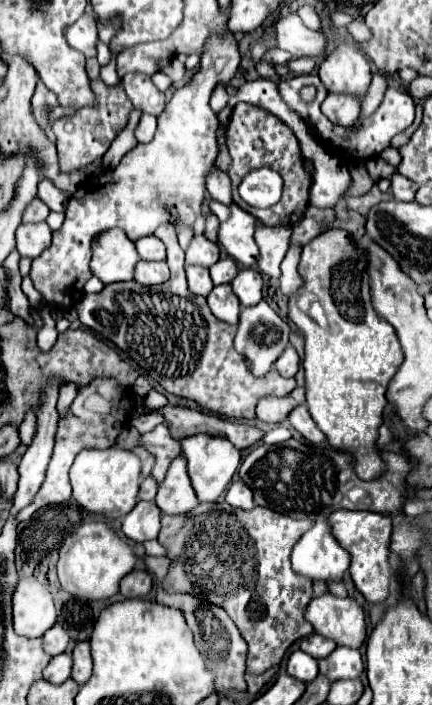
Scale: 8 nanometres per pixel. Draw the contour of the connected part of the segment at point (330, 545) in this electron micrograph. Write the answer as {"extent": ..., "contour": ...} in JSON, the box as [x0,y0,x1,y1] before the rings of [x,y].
{"extent":[291,520,349,580],"contour":[[[317,520],[313,528],[301,536],[291,554],[293,570],[313,580],[341,580],[349,562],[349,552],[341,548],[327,520]]]}

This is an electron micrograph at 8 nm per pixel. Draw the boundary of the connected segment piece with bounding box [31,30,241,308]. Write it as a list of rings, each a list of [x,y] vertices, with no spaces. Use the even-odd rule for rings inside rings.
[[[227,30],[223,34],[213,34],[205,42],[205,48],[201,54],[201,70],[189,80],[187,86],[183,86],[181,90],[175,90],[173,98],[167,102],[165,110],[159,114],[159,126],[157,126],[155,138],[149,144],[137,144],[131,152],[127,152],[121,158],[117,168],[109,172],[101,172],[93,180],[95,184],[83,184],[87,188],[81,188],[77,190],[75,196],[71,196],[67,212],[65,212],[65,222],[59,230],[53,232],[53,244],[41,256],[37,256],[31,264],[33,286],[43,294],[43,298],[49,304],[57,308],[71,308],[83,296],[83,286],[93,276],[89,268],[91,246],[93,246],[91,238],[97,238],[101,232],[109,228],[123,228],[129,240],[135,242],[141,236],[153,234],[155,228],[163,222],[171,222],[175,226],[177,224],[191,226],[193,220],[201,214],[201,202],[205,198],[205,174],[215,164],[215,158],[217,158],[215,130],[219,126],[219,120],[209,106],[209,98],[219,82],[229,82],[235,76],[239,68],[239,60],[241,56],[239,56],[235,36]]]

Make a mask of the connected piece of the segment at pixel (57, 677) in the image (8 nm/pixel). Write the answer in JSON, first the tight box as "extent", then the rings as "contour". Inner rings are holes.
{"extent":[45,654,73,684],"contour":[[[59,654],[51,658],[49,666],[45,668],[45,680],[51,684],[63,684],[71,676],[71,668],[73,668],[71,654]]]}

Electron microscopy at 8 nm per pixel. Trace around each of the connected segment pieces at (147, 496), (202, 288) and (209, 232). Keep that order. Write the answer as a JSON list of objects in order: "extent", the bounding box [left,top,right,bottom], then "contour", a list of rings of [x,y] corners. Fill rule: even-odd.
[{"extent":[139,476,157,502],"contour":[[[147,476],[143,482],[141,482],[141,490],[139,490],[139,500],[149,500],[153,502],[155,500],[155,494],[157,494],[157,480],[153,480],[151,476]]]},{"extent":[185,266,213,296],"contour":[[[185,266],[185,272],[187,272],[189,290],[193,294],[207,296],[211,292],[213,282],[211,282],[211,276],[209,276],[209,270],[207,268],[203,268],[203,266]]]},{"extent":[205,212,219,242],"contour":[[[211,212],[211,214],[207,214],[207,222],[205,222],[205,236],[207,236],[209,240],[213,240],[213,242],[215,242],[215,238],[217,238],[217,230],[219,230],[219,218]]]}]

